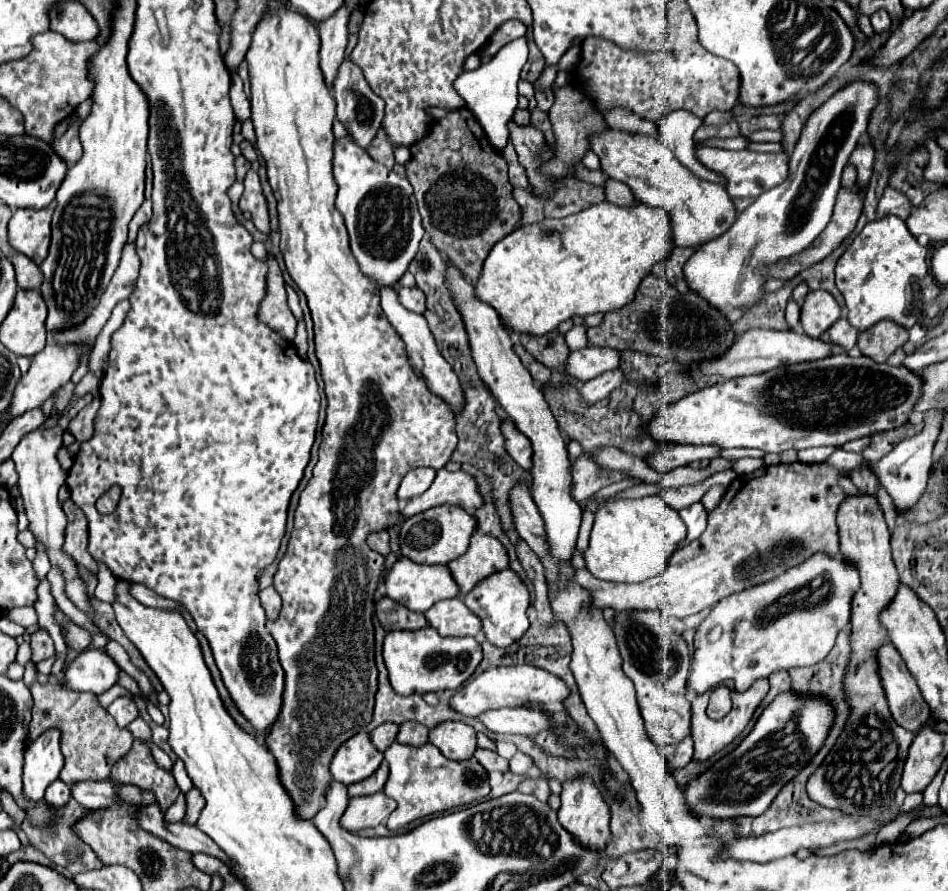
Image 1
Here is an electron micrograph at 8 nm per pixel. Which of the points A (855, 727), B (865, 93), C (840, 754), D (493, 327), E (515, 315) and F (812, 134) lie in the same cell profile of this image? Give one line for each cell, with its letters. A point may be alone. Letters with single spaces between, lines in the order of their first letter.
A C
B F
D
E

